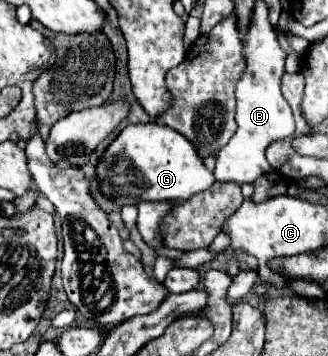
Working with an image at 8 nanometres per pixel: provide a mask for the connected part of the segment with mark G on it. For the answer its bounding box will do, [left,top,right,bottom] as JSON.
[96,122,216,206]

